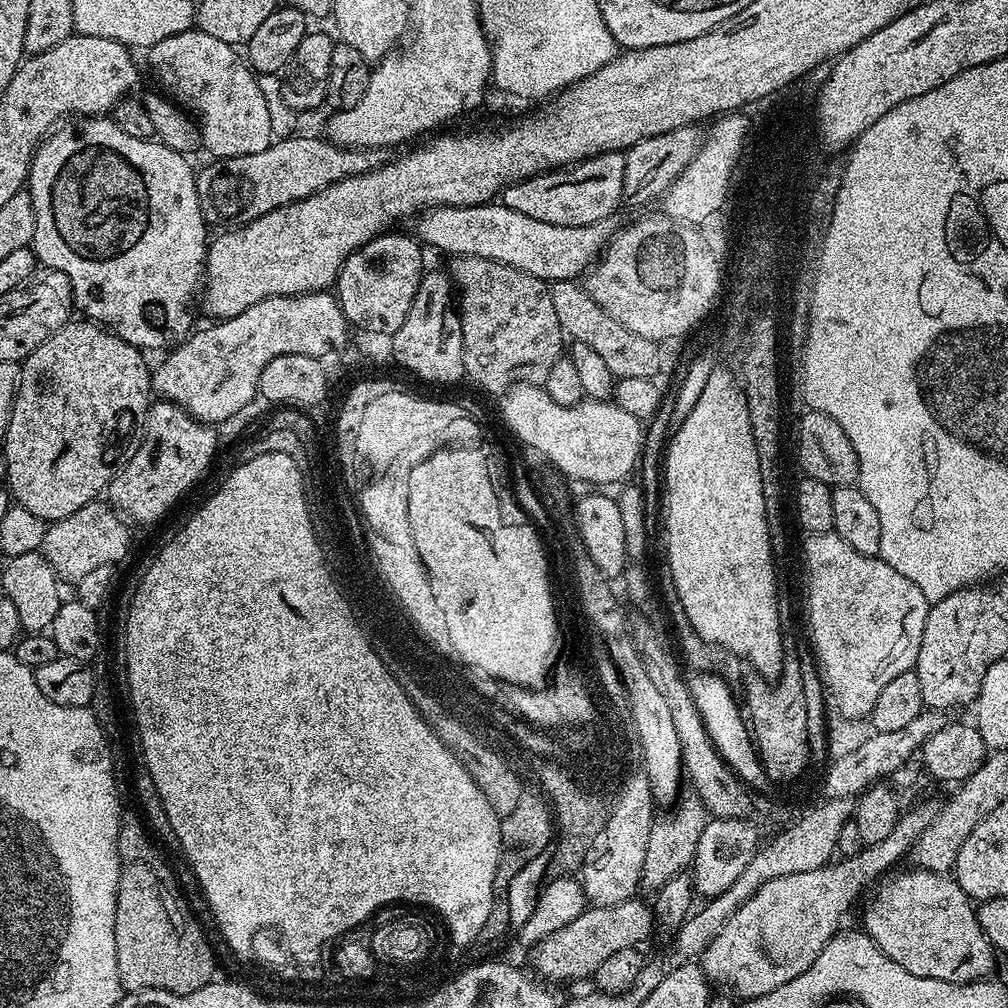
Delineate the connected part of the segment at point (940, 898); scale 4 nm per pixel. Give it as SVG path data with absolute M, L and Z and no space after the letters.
M911 870L900 872L892 881L881 879L875 885L876 897L864 908L863 931L881 948L884 953L902 970L918 974L918 978L938 978L942 982L973 984L993 975L998 953L986 938L976 917L976 908L968 895L960 889L955 879L938 872Z

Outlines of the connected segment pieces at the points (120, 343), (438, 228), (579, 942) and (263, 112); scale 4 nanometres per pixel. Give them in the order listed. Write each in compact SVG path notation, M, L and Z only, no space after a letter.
M79 319L50 334L50 338L19 365L20 382L12 403L12 417L2 434L7 491L15 503L46 522L61 520L74 514L74 510L82 510L82 506L107 489L118 471L117 465L108 464L108 460L116 455L124 458L136 453L148 410L154 403L153 369L144 361L145 353L107 327Z
M502 202L478 206L442 204L419 213L416 222L415 235L425 245L428 243L440 252L449 252L449 257L490 258L526 274L534 274L534 278L545 282L583 277L601 259L618 232L617 221L612 218L599 220L590 226L554 226L550 222L538 222L538 218L526 218L526 214L518 214L518 210L510 210Z
M633 898L609 908L592 906L574 922L539 940L531 949L531 967L537 977L548 982L584 979L587 981L594 976L598 966L618 950L643 945L643 940L651 934L652 928L654 929L653 909L649 905L647 908L640 898Z
M193 26L182 34L170 34L170 38L162 38L154 47L147 49L148 64L156 75L156 80L165 88L163 91L185 112L189 113L200 127L200 138L205 149L209 148L216 158L245 156L246 154L262 154L274 142L270 126L270 106L266 98L262 98L262 90L257 73L248 67L245 57L240 56L235 47L211 34L201 32Z

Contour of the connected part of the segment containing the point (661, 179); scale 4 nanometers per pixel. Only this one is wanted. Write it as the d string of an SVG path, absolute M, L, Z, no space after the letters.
M696 126L670 130L666 134L658 134L654 138L646 138L634 147L627 149L624 161L626 174L624 175L623 203L633 204L640 208L643 204L652 204L663 197L664 192L675 182L678 174L690 166L693 158L700 153L704 144L705 133Z

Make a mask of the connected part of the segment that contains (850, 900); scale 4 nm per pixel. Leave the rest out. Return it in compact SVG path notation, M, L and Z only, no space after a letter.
M926 802L910 811L901 813L890 835L881 842L861 847L858 855L843 857L837 862L824 865L818 870L800 871L798 874L784 875L771 879L739 907L739 910L727 920L722 932L718 933L707 950L700 957L700 965L711 983L724 984L737 997L748 999L760 997L792 981L798 974L804 973L825 948L826 942L839 932L842 920L849 912L858 896L881 879L892 866L911 853L918 838L939 812L937 803Z

